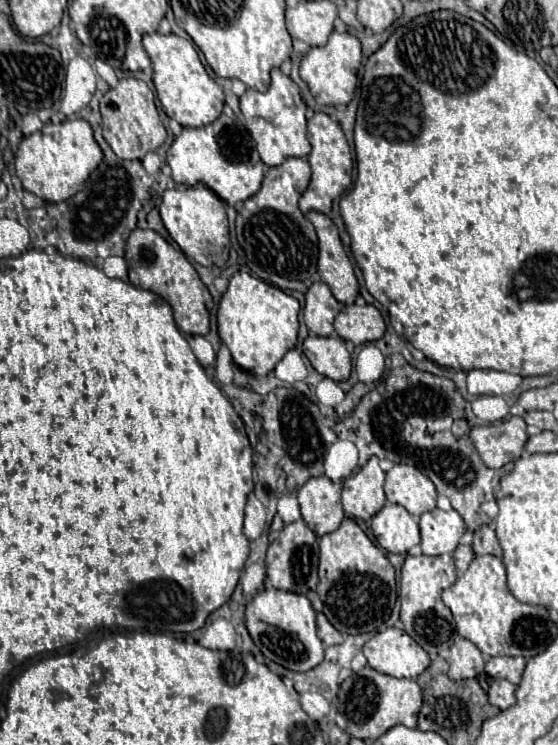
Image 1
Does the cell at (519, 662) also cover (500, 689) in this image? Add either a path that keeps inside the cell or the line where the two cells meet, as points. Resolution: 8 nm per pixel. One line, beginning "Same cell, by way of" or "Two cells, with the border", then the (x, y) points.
Two cells, with the border (490, 680), (507, 679), (508, 681), (511, 681), (512, 683), (514, 683), (514, 685), (517, 686)

